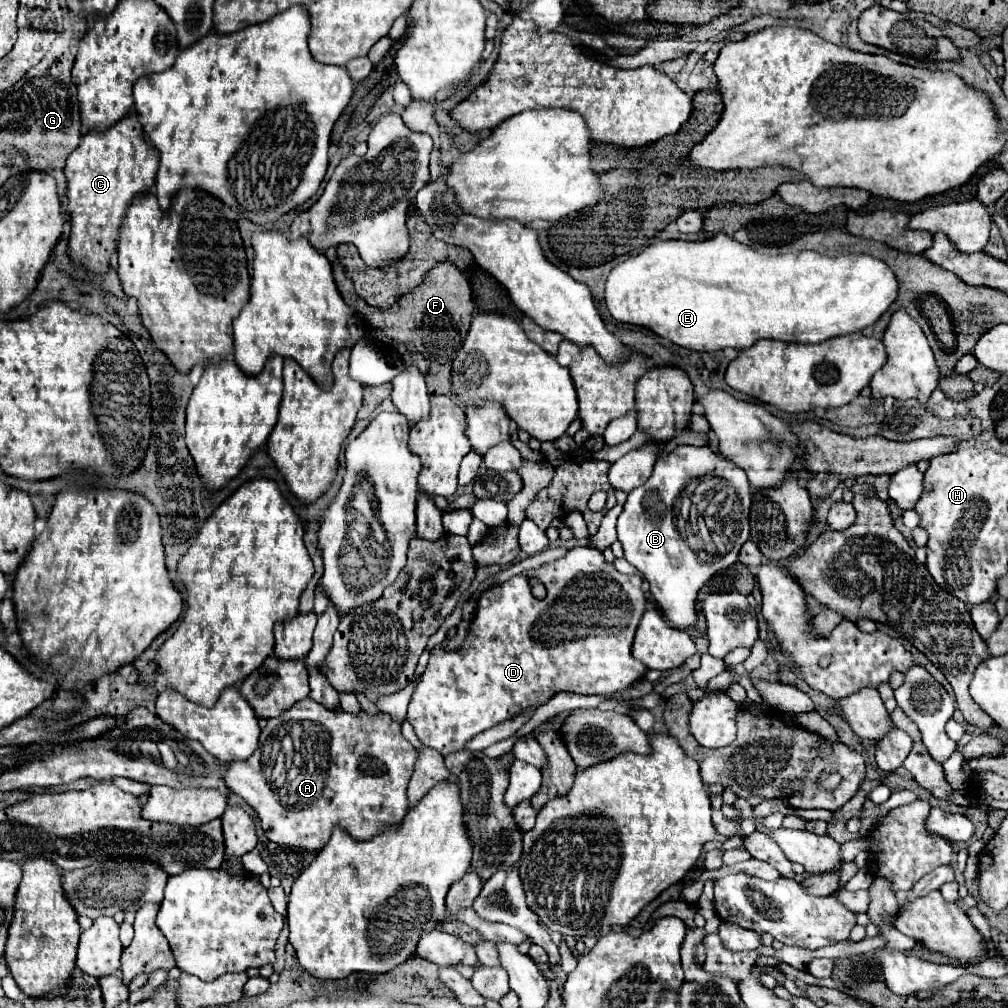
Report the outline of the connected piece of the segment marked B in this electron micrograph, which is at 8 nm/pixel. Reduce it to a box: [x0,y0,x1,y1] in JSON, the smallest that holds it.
[618,444,752,628]

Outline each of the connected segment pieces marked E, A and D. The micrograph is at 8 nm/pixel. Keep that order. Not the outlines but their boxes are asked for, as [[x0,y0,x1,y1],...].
[[604,232,898,352],[218,698,418,850],[408,546,648,756]]

